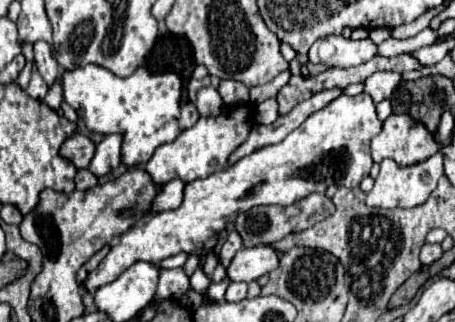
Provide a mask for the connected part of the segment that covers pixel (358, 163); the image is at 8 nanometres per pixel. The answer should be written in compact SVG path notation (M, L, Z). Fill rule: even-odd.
M359 93L355 97L341 95L341 97L333 99L327 107L309 115L281 143L263 147L263 149L239 159L237 165L231 165L231 167L227 167L227 169L223 169L215 175L209 175L207 179L195 179L195 181L187 183L181 207L171 209L171 211L155 213L141 227L133 227L127 233L123 233L119 243L111 247L109 255L99 263L97 271L93 271L87 277L87 283L83 283L83 287L87 291L95 291L105 283L115 281L127 267L131 267L137 261L159 263L161 259L177 255L179 251L193 253L193 251L201 249L211 235L217 235L219 231L223 231L227 221L233 221L239 213L249 211L251 207L257 207L257 205L291 205L291 203L307 197L309 193L325 193L325 187L329 187L329 185L357 187L361 183L361 179L369 175L369 169L373 165L369 143L379 131L381 131L381 121L377 119L375 103L367 93ZM313 165L319 165L319 171L307 171Z

